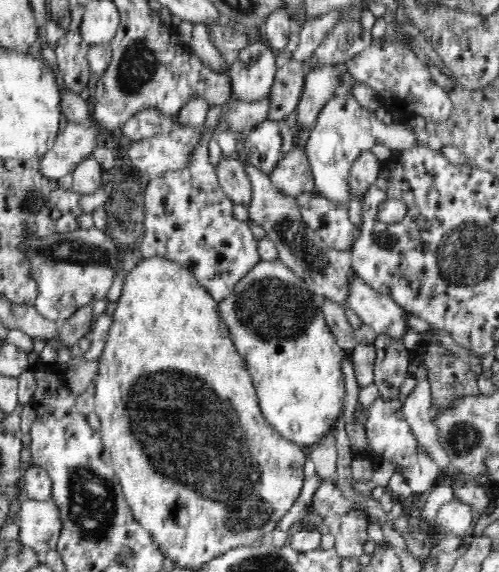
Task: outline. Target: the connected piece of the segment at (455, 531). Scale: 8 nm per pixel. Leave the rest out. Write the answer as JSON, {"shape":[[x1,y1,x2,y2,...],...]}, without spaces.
{"shape":[[454,498,441,506,432,524,441,526,446,535,464,537,470,533,475,520,473,508]]}

